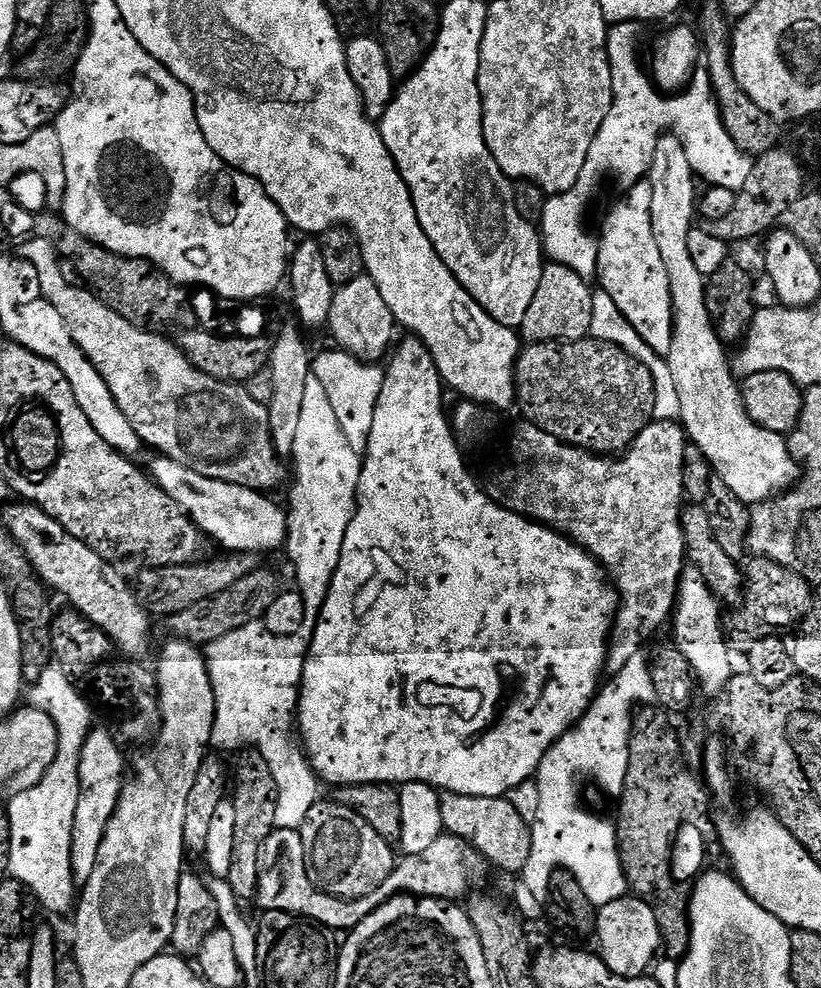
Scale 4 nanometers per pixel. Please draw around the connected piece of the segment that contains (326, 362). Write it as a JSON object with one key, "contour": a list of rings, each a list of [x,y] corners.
{"contour":[[[333,349],[313,357],[311,373],[313,379],[321,382],[325,387],[334,414],[338,417],[338,424],[342,428],[342,432],[346,434],[346,440],[353,447],[354,452],[362,456],[368,451],[374,410],[377,409],[377,400],[381,394],[385,371],[379,365],[359,360],[343,349]]]}

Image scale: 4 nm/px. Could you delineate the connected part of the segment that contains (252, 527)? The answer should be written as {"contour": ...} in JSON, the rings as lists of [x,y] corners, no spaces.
{"contour":[[[167,458],[156,459],[158,460],[153,462],[152,468],[150,467],[150,475],[153,481],[166,494],[170,494],[174,498],[174,502],[178,502],[178,506],[182,506],[184,513],[194,521],[196,527],[204,533],[205,537],[212,539],[213,536],[224,547],[222,549],[225,553],[254,552],[266,554],[266,552],[274,551],[275,548],[283,549],[285,547],[288,538],[288,514],[283,507],[280,509],[268,497],[271,495],[255,488],[243,488],[230,482],[206,478],[174,460]]]}

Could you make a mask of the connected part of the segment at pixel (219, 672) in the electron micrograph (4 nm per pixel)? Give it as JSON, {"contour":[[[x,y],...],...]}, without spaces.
{"contour":[[[257,622],[230,630],[203,649],[216,703],[211,747],[231,754],[255,750],[266,758],[280,791],[280,808],[274,810],[276,828],[303,829],[310,810],[321,799],[322,784],[316,769],[294,735],[308,645],[300,632],[293,636],[270,634],[264,623]]]}

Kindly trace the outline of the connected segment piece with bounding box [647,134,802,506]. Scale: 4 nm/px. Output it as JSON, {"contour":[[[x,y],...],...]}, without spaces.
{"contour":[[[673,134],[660,137],[647,179],[652,185],[650,218],[654,226],[654,242],[658,242],[658,250],[662,250],[662,262],[666,262],[666,274],[670,278],[672,341],[666,359],[670,374],[674,378],[674,386],[678,386],[679,423],[687,439],[705,455],[719,483],[725,484],[731,492],[738,494],[742,503],[749,506],[761,504],[762,501],[771,500],[793,487],[799,481],[802,469],[788,451],[787,439],[781,433],[771,432],[755,424],[744,409],[741,385],[730,367],[730,356],[728,360],[724,353],[726,344],[720,339],[712,317],[707,312],[706,277],[698,274],[698,269],[690,258],[690,230],[698,216],[698,177],[690,166],[684,144],[679,137]]]}

